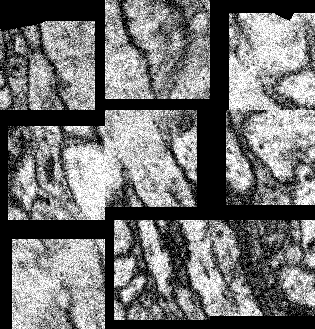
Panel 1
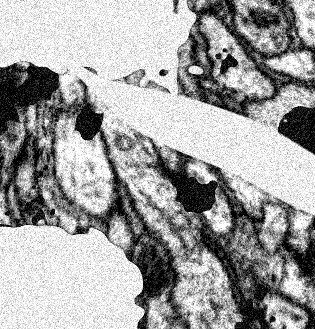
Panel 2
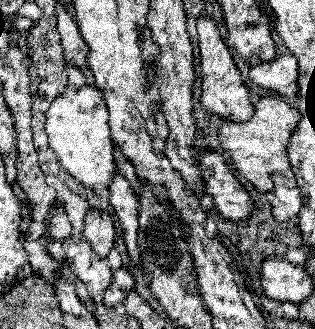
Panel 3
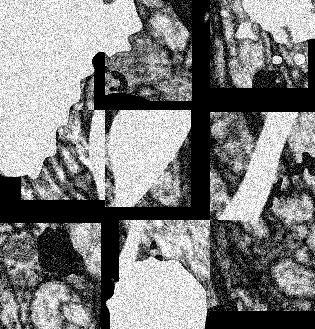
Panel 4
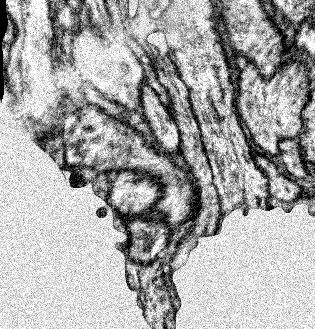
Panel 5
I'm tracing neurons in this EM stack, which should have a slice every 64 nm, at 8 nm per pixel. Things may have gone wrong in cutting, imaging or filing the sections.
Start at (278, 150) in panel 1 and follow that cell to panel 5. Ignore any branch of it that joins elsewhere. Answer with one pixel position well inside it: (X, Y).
(267, 114)

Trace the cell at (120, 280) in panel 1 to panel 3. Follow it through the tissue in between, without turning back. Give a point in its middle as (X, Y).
(96, 275)

